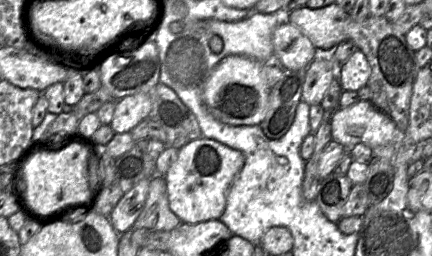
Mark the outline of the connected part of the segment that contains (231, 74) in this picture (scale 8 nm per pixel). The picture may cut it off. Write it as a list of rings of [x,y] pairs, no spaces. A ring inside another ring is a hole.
[[[230,55],[216,65],[204,83],[202,103],[214,118],[223,123],[234,126],[260,125],[267,112],[270,89],[262,62]]]

